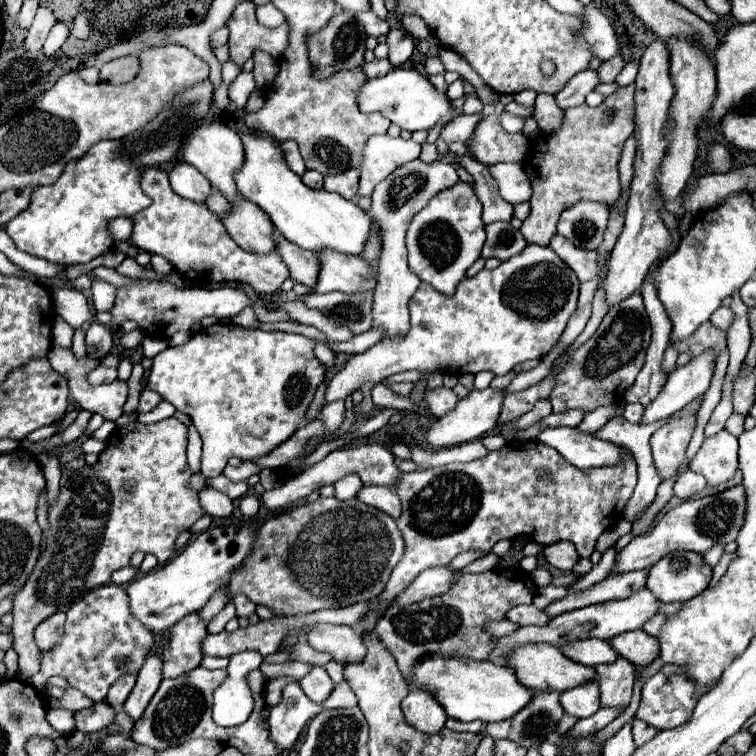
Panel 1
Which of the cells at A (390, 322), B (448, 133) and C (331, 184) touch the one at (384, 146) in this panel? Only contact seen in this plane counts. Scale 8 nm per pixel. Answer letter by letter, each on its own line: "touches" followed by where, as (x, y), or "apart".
A: touches (391, 172)
B: apart
C: touches (358, 180)

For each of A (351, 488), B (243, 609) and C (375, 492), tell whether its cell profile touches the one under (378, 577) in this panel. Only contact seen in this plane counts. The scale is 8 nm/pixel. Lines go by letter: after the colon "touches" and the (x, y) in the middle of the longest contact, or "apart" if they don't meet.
A: touches (344, 499)
B: touches (246, 596)
C: touches (375, 507)

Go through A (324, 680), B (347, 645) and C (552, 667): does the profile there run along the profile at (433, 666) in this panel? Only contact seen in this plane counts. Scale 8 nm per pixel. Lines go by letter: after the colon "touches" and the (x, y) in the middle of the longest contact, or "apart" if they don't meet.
A: apart
B: apart
C: touches (517, 677)

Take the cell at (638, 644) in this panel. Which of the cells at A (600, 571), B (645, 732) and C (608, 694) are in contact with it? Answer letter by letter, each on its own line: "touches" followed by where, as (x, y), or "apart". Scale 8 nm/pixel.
A: apart
B: apart
C: touches (629, 661)

